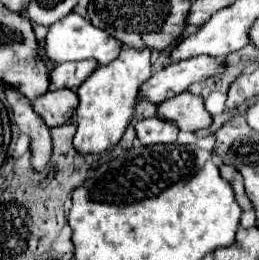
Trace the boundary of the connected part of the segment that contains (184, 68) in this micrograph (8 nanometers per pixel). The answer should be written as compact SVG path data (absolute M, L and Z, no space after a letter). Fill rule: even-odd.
M206 54L170 64L168 68L156 72L142 86L142 98L148 98L150 102L156 102L156 104L164 102L166 98L186 92L190 84L216 76L222 70L224 70L224 62L216 60L212 56L206 56Z

